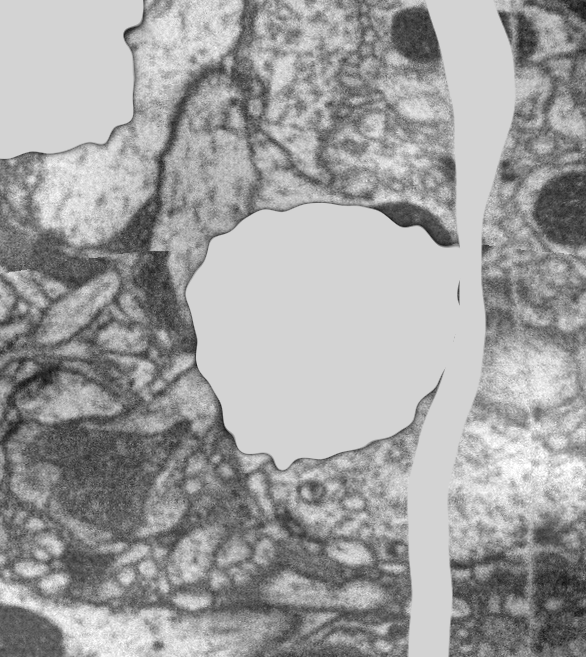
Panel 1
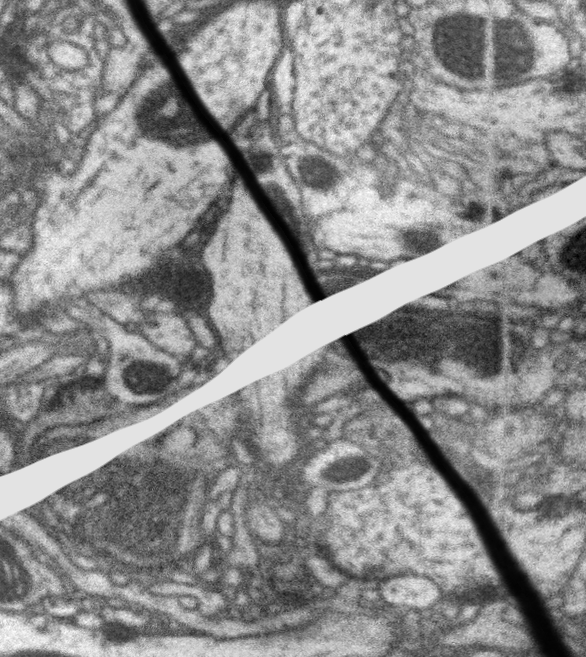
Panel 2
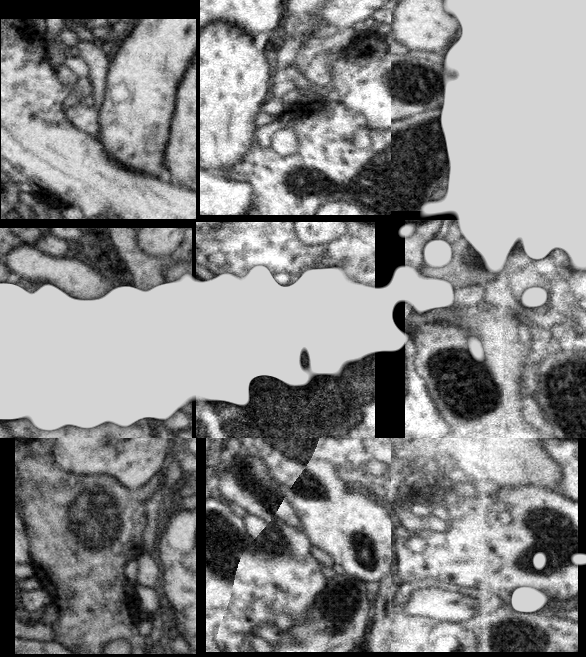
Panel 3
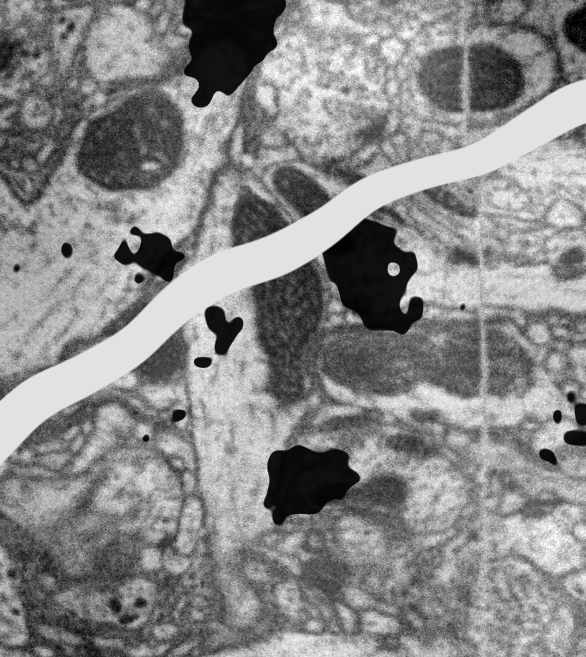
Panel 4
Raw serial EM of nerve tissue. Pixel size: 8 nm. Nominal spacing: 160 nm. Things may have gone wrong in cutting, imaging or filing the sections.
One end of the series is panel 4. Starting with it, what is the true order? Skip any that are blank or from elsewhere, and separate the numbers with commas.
4, 2, 1, 3

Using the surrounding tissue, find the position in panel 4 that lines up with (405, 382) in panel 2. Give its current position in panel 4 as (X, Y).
(391, 400)

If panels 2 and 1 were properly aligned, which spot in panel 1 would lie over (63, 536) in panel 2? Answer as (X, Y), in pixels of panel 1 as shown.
(26, 502)

